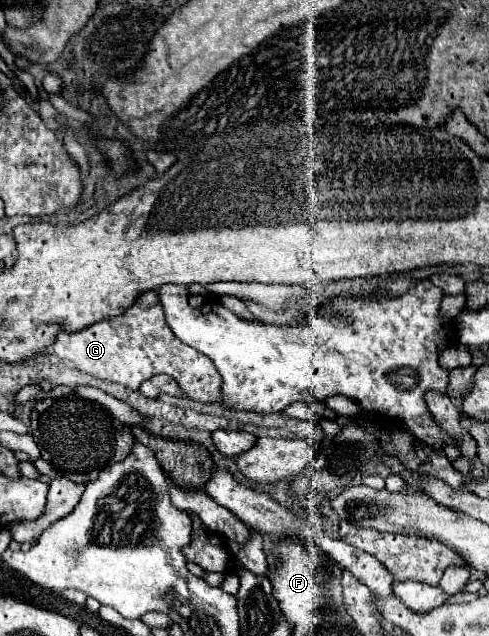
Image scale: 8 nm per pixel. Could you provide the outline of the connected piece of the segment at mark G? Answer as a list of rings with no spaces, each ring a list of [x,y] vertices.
[[[152,290],[138,296],[136,302],[120,316],[90,324],[78,332],[62,330],[62,334],[56,336],[52,350],[62,360],[70,360],[80,372],[120,384],[128,390],[138,390],[140,384],[154,374],[168,374],[180,384],[188,398],[200,402],[218,400],[220,374],[212,360],[174,336],[164,320],[162,304]]]

